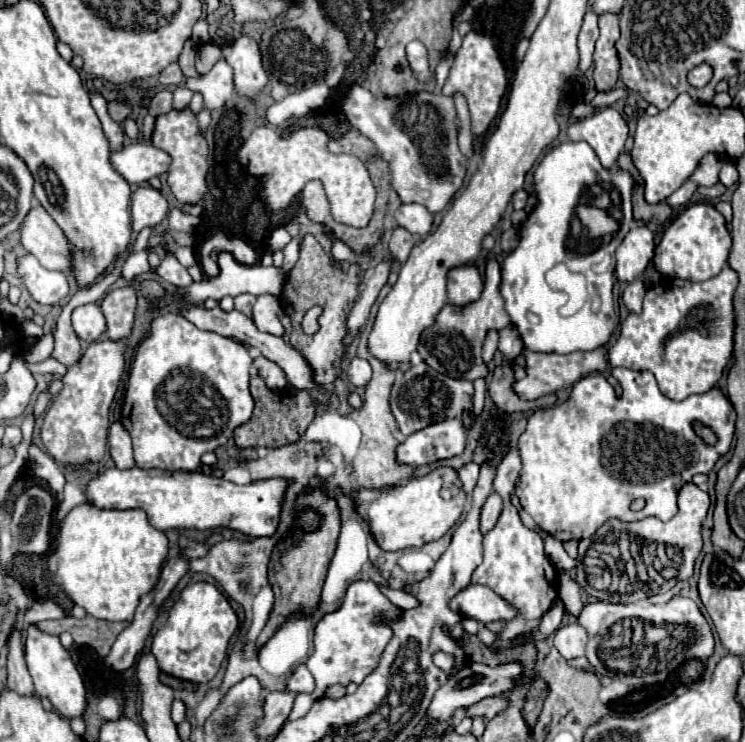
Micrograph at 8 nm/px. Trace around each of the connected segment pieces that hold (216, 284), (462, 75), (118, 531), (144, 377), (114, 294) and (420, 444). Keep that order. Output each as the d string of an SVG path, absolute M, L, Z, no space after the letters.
M227 251L219 253L219 267L221 267L221 273L217 277L211 277L211 279L205 277L203 281L193 283L187 289L181 289L179 295L173 295L173 297L175 299L181 297L181 299L177 299L179 303L195 303L195 305L201 305L209 297L215 299L215 301L219 301L225 295L237 297L241 293L251 293L251 295L271 293L271 295L277 297L283 291L283 283L285 283L285 271L283 271L283 267L275 267L275 265L271 265L271 267L265 267L265 265L241 265Z
M469 31L463 37L461 49L455 53L455 61L443 85L443 95L455 97L455 93L461 93L467 99L469 113L473 117L471 119L473 137L481 137L489 129L489 123L491 119L495 119L497 109L501 105L501 97L507 89L507 75L505 75L503 63L495 63L495 61L499 61L499 53L495 49L495 37L491 33Z
M83 501L81 505L73 507L59 533L59 569L57 569L57 583L59 587L71 597L71 601L83 607L95 619L105 621L131 621L137 609L137 603L143 595L147 595L159 581L161 567L167 559L167 537L163 531L155 529L143 509L99 509L91 501Z
M177 313L157 315L151 323L151 335L139 345L131 365L121 417L123 427L133 439L137 467L195 471L201 465L203 453L223 445L235 427L249 421L253 411L253 397L249 395L251 361L247 347L231 337L197 329Z
M127 285L123 289L113 289L101 301L101 311L107 319L109 339L127 339L133 329L137 291Z
M459 417L433 423L409 435L397 447L397 463L421 467L439 459L461 455L465 449L465 427Z

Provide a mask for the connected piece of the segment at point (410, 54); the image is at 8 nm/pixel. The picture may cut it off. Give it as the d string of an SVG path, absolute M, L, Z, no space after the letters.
M411 41L407 45L407 59L409 59L409 65L411 65L411 71L413 75L421 81L421 83L427 83L429 81L429 63L427 63L427 49L421 41Z

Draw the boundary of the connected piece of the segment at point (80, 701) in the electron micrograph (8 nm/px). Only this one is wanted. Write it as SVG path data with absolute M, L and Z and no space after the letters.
M35 623L27 625L27 641L25 641L25 659L35 683L35 693L41 697L49 697L53 709L63 717L81 717L85 709L85 685L83 679L69 655L69 651L61 645L57 635L49 635L41 631Z

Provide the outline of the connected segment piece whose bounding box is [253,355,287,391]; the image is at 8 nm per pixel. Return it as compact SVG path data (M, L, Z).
M259 355L259 357L253 361L253 365L257 367L259 375L265 379L265 383L267 383L269 389L273 389L273 391L285 389L287 381L285 381L285 373L283 373L283 369L281 369L279 365L275 365L273 361L265 359L263 355Z

